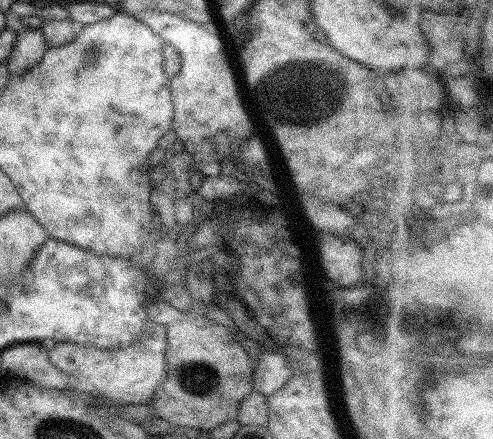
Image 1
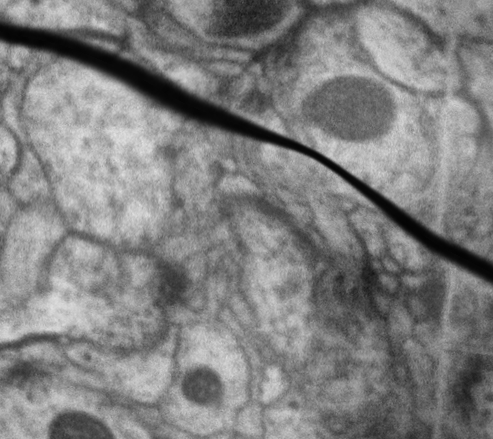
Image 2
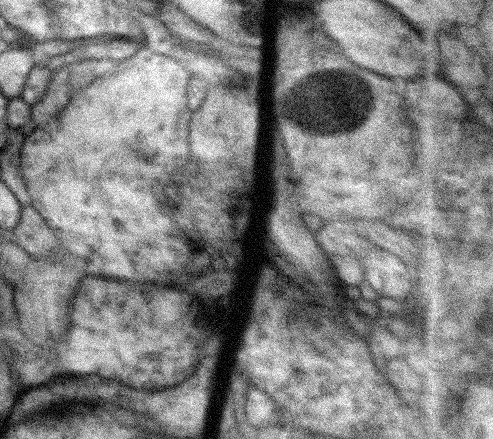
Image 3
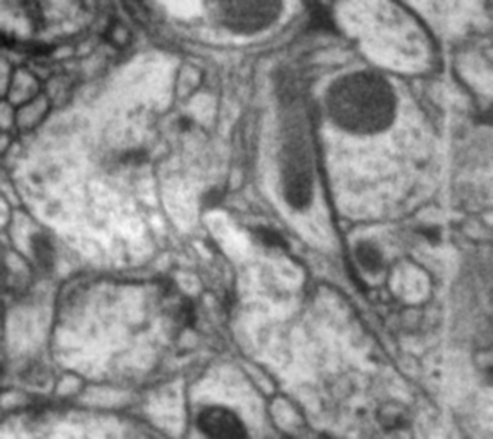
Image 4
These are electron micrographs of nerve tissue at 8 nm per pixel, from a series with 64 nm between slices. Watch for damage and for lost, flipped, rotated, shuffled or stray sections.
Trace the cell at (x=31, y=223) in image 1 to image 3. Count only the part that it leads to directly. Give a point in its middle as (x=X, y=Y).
(x=41, y=308)

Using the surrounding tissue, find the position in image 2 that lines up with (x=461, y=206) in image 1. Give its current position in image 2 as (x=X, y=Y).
(x=491, y=239)

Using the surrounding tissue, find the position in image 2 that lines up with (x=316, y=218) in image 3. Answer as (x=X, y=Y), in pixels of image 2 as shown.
(x=352, y=200)

